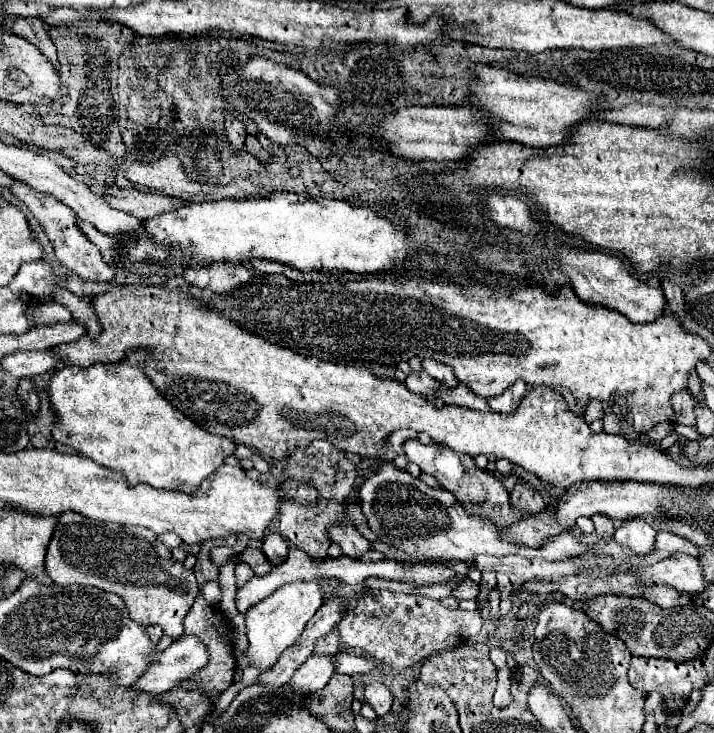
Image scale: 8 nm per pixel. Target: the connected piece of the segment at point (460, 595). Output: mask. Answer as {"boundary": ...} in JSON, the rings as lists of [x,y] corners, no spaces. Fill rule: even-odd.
{"boundary":[[[464,580],[460,586],[456,586],[452,590],[452,596],[456,596],[458,600],[476,600],[476,596],[480,594],[480,584],[474,584],[472,580]]]}

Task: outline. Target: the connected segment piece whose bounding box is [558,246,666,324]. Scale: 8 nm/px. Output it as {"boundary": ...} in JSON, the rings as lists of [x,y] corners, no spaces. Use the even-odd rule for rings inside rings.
{"boundary":[[[560,246],[560,270],[570,278],[570,284],[574,292],[592,304],[604,304],[608,308],[614,308],[622,312],[626,318],[630,318],[636,324],[644,322],[654,322],[666,308],[666,298],[662,288],[652,288],[638,278],[634,278],[624,262],[618,256],[610,256],[598,250],[576,250],[568,246]]]}

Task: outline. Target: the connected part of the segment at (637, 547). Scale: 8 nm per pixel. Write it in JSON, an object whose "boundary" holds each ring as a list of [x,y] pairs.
{"boundary":[[[642,518],[624,520],[614,534],[614,540],[618,544],[632,548],[636,554],[648,554],[654,548],[654,538],[656,530],[650,524],[646,524]]]}

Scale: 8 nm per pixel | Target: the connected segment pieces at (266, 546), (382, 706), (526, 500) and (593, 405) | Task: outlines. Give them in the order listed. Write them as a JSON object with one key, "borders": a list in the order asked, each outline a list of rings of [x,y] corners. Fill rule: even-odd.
{"borders":[[[[270,532],[270,534],[264,538],[262,552],[266,554],[266,558],[268,558],[274,566],[276,566],[276,564],[282,564],[284,558],[288,556],[288,542],[286,542],[278,532]]],[[[368,684],[364,688],[364,698],[378,712],[378,716],[388,714],[390,706],[392,706],[392,700],[394,700],[390,690],[384,684]]],[[[522,480],[510,492],[510,504],[512,504],[512,510],[524,512],[524,514],[538,514],[546,508],[542,496],[534,488],[526,486]]],[[[590,400],[588,406],[586,406],[586,414],[584,414],[584,420],[586,422],[592,422],[592,420],[598,420],[604,416],[604,410],[602,410],[602,404],[596,402],[596,400]]]]}

